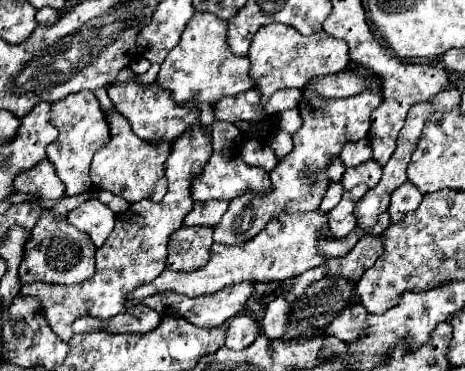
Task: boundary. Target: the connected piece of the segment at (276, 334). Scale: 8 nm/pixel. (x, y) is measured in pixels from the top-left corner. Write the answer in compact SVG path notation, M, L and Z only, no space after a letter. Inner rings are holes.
M290 276L288 280L284 280L282 284L282 290L280 294L270 302L270 306L266 308L264 312L264 318L262 318L262 332L268 336L268 338L280 338L280 334L284 334L284 326L288 324L288 302L286 302L286 294L294 288L294 282L298 280L300 276Z

